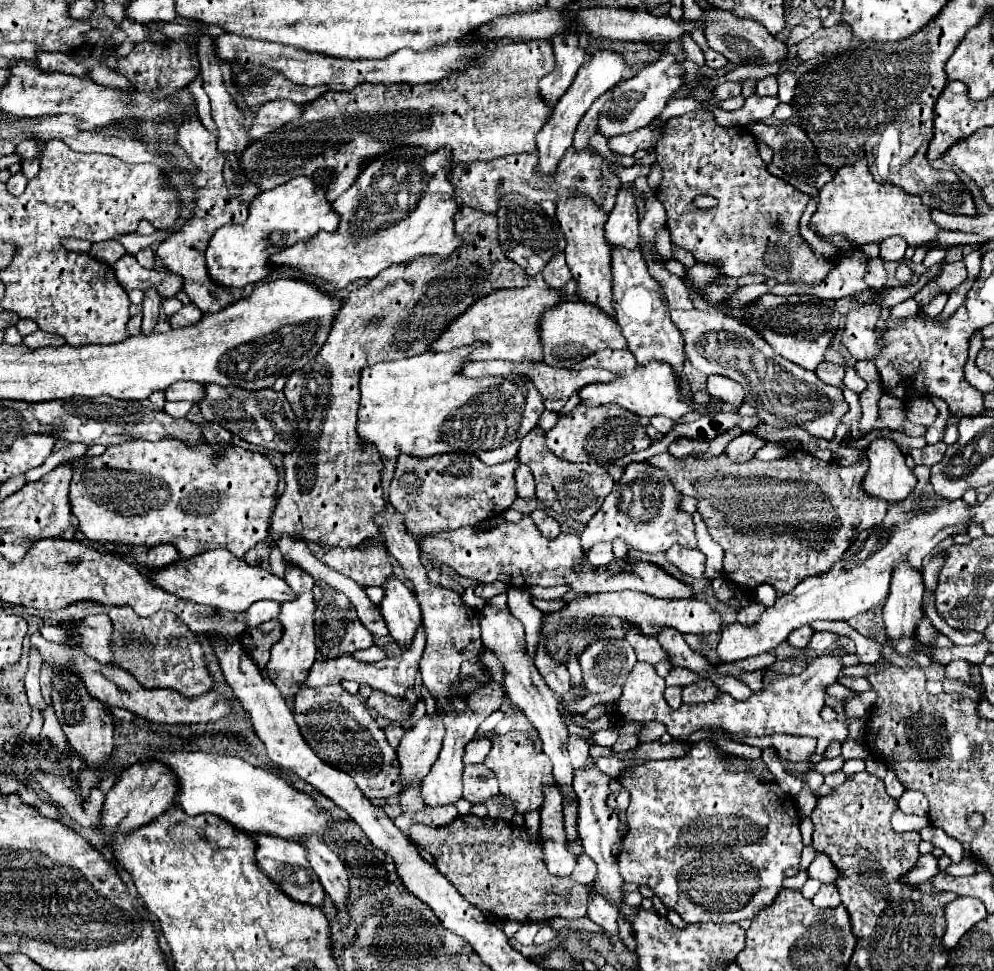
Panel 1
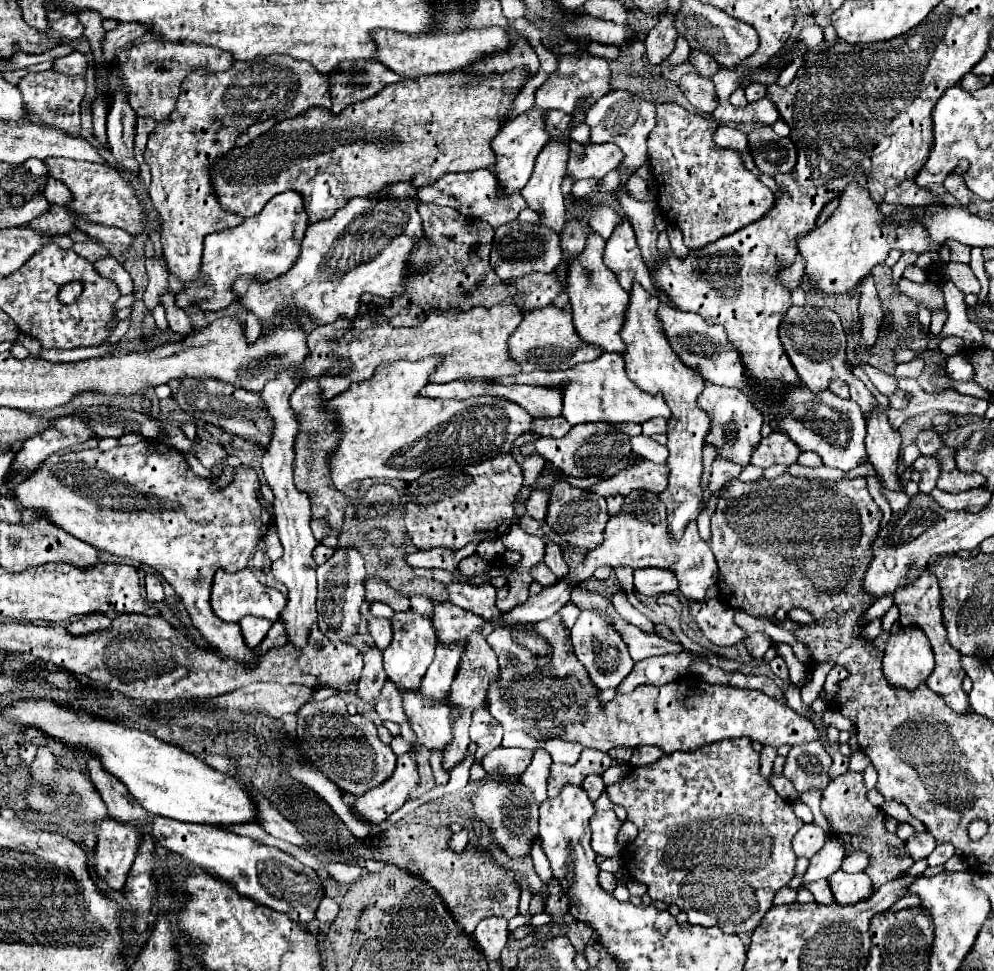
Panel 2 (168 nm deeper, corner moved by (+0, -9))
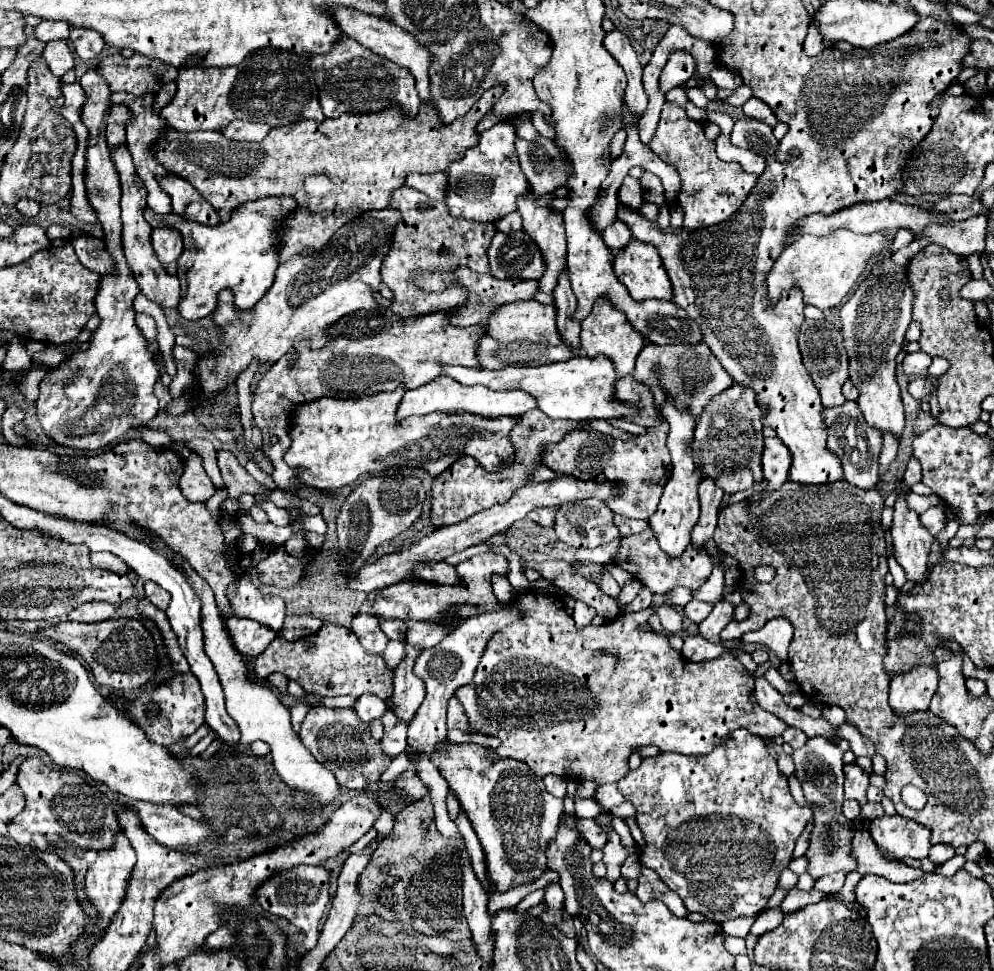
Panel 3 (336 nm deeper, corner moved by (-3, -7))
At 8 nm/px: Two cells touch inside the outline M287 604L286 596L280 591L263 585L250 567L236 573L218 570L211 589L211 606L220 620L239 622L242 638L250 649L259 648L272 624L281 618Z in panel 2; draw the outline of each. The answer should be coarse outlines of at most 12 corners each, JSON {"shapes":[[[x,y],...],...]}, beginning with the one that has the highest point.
{"shapes":[[[250,567],[218,570],[211,606],[220,620],[281,618],[286,596]],[[254,616],[239,624],[246,646],[259,648],[272,623]]]}

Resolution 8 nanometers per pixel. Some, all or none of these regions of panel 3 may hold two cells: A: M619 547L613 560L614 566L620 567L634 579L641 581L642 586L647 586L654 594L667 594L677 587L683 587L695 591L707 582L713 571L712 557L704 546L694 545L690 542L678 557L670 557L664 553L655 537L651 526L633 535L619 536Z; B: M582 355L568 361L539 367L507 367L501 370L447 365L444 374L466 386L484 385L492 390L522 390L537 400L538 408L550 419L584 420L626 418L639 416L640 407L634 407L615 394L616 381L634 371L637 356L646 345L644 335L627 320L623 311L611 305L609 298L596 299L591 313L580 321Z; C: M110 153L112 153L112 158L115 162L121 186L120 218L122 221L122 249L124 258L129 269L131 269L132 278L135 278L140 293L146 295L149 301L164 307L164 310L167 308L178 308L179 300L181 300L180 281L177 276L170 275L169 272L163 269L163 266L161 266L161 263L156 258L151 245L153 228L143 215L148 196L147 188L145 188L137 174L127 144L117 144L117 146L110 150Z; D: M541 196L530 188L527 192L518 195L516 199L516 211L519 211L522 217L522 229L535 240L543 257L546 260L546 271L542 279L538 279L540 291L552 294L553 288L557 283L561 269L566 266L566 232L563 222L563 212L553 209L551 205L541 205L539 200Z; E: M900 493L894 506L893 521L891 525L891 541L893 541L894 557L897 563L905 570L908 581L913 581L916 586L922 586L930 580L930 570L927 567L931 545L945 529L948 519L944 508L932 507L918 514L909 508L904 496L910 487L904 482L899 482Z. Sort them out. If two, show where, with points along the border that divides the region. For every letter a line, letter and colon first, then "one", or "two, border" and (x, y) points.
A: one
B: two, border (582, 354), (587, 356), (595, 356), (598, 353), (605, 354), (613, 361), (618, 377)
C: one
D: one
E: two, border (918, 514), (920, 523), (934, 537)

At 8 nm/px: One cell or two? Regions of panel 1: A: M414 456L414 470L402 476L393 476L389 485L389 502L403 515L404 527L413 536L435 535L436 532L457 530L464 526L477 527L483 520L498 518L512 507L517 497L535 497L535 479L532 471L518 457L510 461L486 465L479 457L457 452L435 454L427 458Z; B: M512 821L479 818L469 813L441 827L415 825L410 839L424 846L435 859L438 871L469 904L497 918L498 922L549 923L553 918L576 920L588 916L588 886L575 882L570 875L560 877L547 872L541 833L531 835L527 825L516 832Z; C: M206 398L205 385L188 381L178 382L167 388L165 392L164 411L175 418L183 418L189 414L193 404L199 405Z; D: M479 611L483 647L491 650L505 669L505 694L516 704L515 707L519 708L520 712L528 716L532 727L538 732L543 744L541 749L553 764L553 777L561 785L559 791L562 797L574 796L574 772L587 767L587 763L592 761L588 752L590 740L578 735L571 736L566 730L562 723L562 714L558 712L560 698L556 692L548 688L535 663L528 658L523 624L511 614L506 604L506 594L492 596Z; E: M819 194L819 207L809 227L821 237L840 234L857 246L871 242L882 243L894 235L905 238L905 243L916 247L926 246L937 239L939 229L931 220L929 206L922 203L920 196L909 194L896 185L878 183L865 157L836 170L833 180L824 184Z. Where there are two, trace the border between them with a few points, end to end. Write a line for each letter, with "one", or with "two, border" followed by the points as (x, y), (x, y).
A: two, border (519, 462), (513, 472), (517, 496)
B: one
C: two, border (167, 401), (186, 400), (192, 405)
D: two, border (569, 735), (566, 742), (567, 754), (575, 770)
E: one

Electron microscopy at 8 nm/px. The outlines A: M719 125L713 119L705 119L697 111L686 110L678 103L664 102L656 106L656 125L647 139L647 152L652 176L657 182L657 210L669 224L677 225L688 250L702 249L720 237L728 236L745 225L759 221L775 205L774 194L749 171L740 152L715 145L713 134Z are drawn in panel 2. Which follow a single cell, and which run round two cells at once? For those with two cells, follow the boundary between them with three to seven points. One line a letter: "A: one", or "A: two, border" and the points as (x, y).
A: one

